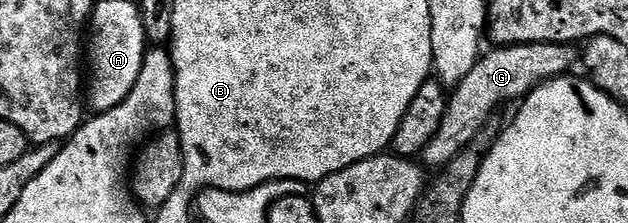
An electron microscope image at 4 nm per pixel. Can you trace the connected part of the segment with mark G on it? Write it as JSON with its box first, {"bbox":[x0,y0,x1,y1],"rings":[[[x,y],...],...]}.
{"bbox":[422,42,576,172],"rings":[[[561,42],[495,46],[488,54],[486,51],[473,64],[469,76],[465,76],[465,80],[450,91],[441,128],[437,128],[433,140],[429,140],[423,149],[422,165],[431,172],[442,170],[449,160],[453,160],[453,156],[457,156],[457,152],[464,150],[475,139],[475,133],[499,111],[497,109],[506,102],[518,103],[545,82],[564,77],[574,62],[576,65],[576,47]]]}

